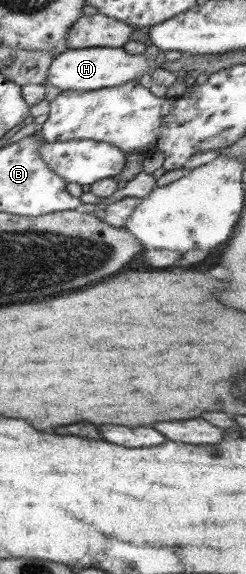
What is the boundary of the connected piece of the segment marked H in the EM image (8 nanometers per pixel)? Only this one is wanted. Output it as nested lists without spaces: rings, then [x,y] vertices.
[[[154,44],[149,45],[138,55],[129,54],[120,47],[70,48],[52,59],[48,71],[48,84],[63,91],[99,91],[102,88],[119,87],[130,81],[137,81],[142,75],[148,74],[154,67],[154,60],[158,55],[160,55],[160,49]]]

